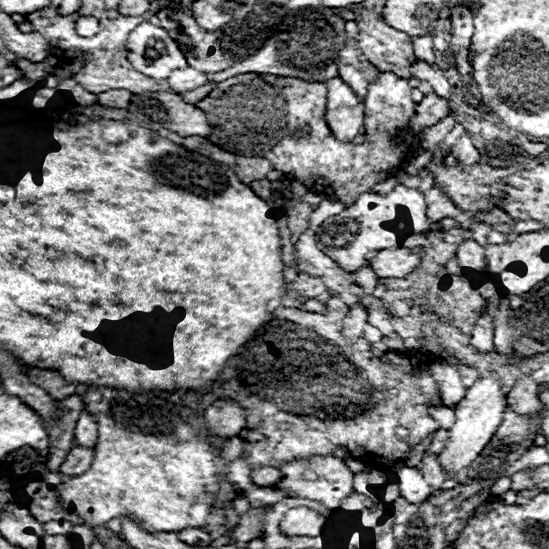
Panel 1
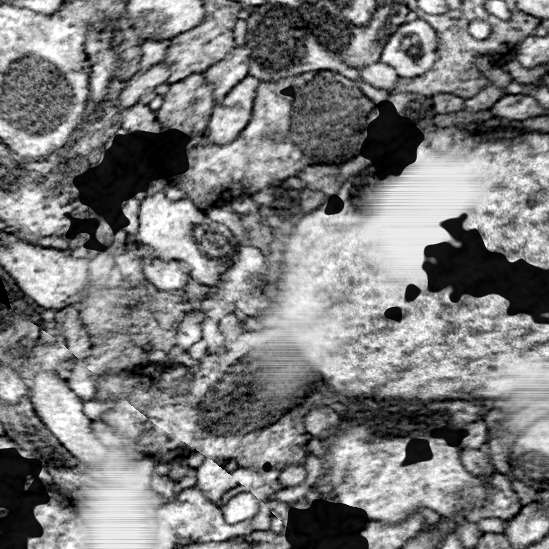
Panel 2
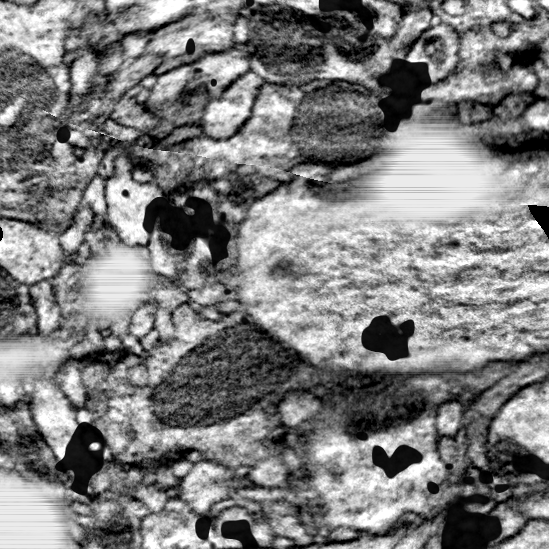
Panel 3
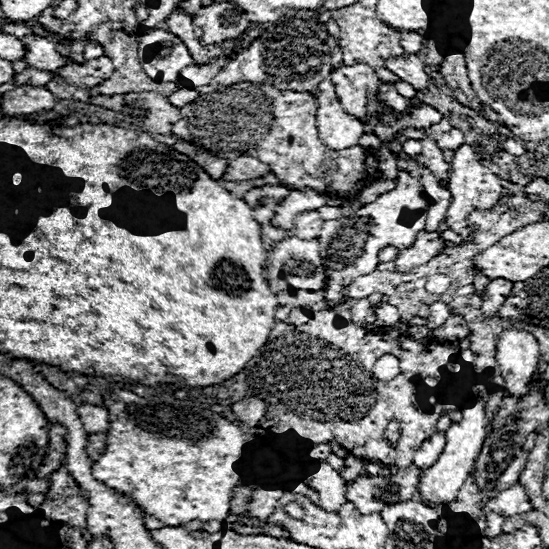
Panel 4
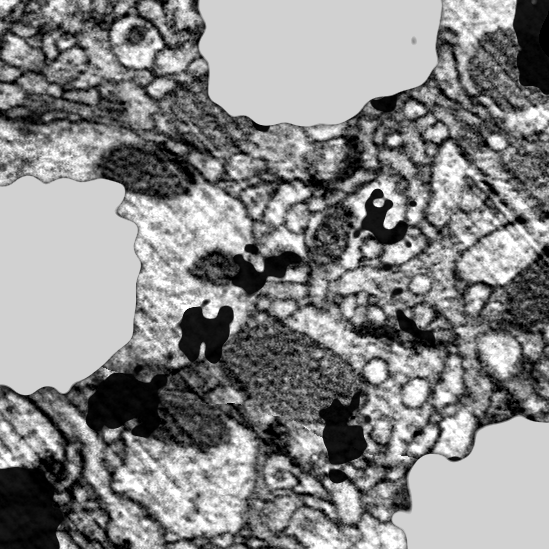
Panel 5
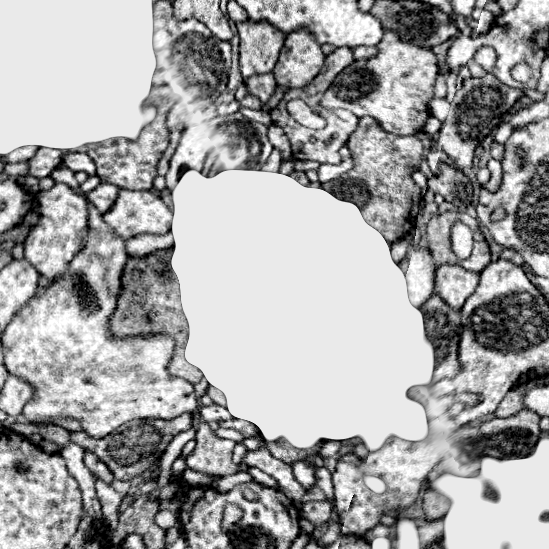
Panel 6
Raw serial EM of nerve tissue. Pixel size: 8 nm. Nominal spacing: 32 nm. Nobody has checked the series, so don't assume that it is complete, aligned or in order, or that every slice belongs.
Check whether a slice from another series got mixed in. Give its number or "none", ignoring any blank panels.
6

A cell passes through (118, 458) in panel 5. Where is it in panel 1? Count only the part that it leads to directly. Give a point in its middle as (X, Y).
(79, 459)

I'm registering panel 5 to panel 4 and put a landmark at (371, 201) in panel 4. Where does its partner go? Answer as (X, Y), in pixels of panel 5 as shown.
(353, 191)

